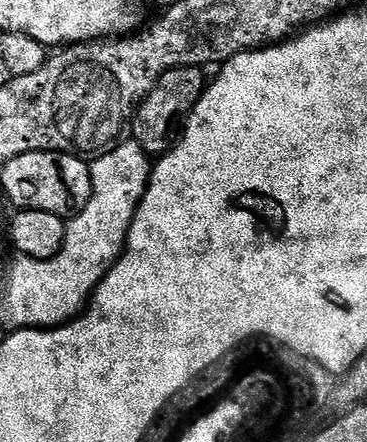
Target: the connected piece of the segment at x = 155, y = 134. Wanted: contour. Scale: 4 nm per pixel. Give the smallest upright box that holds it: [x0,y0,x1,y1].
[132,67,208,157]

